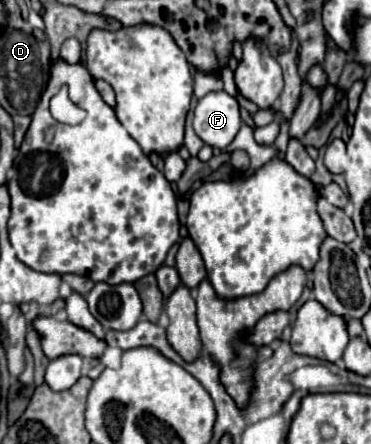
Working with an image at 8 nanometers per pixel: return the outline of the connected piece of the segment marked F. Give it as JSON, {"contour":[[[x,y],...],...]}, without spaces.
{"contour":[[[225,90],[209,92],[195,106],[193,128],[205,144],[221,150],[227,148],[241,128],[237,100]]]}

